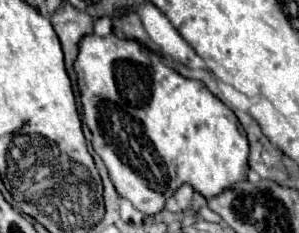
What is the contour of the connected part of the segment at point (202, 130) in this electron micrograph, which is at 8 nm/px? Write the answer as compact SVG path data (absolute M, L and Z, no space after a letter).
M87 34L79 40L79 54L73 68L81 90L85 124L93 134L93 150L103 158L119 196L131 200L139 212L147 216L157 214L181 184L191 184L207 198L215 196L215 192L223 192L227 184L245 178L249 142L233 110L213 96L203 82L183 78L165 66L153 50L131 38L121 40L115 34Z

